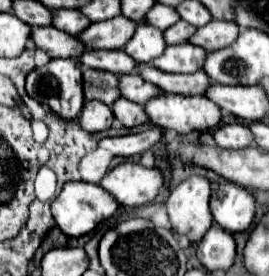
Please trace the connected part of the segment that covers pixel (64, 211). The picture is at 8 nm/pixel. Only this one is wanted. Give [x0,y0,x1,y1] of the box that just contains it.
[52,181,118,237]

